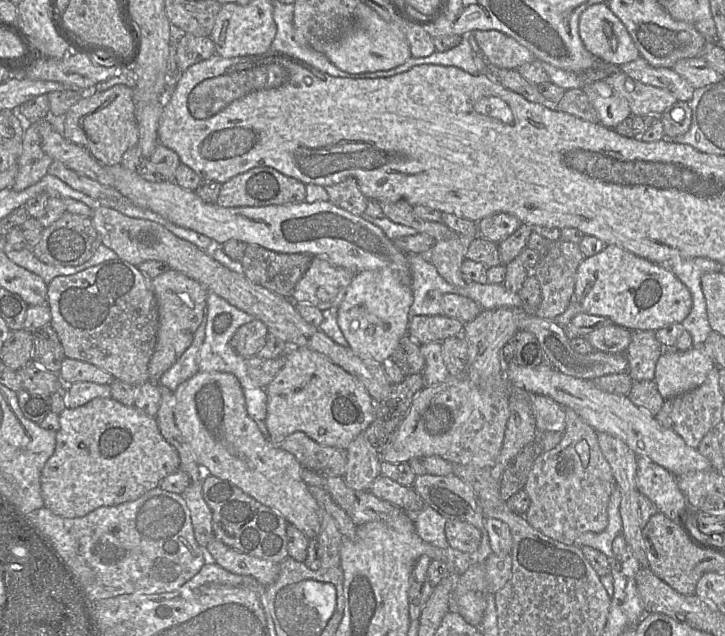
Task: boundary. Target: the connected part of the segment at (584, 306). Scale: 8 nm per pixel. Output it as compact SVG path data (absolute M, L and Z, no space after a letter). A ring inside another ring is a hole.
M616 245L584 258L576 273L574 298L583 313L610 319L630 331L657 331L682 323L692 309L688 288L666 266L638 257Z

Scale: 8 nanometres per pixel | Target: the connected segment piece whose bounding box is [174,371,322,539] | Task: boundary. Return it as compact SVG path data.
M198 371L182 382L174 391L174 420L197 463L206 468L210 475L234 484L263 505L279 512L288 524L294 525L309 539L318 537L322 508L301 478L302 465L293 454L278 448L261 433L247 414L241 385L233 374Z

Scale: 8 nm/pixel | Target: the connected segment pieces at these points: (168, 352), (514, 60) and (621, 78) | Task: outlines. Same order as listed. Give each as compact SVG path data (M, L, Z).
M171 269L151 279L151 284L156 299L158 330L154 350L148 364L148 382L159 382L161 375L192 343L205 313L208 291L197 281Z
M475 30L473 35L487 63L499 68L517 69L535 59L532 52L511 36L498 30Z
M621 70L608 75L602 81L611 86L614 94L627 100L630 116L662 114L677 102L671 92L634 80Z

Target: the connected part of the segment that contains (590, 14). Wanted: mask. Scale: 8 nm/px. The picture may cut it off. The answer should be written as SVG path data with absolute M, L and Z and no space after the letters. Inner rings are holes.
M606 1L592 4L579 17L578 31L585 48L597 59L621 66L640 56L621 20L610 10Z

